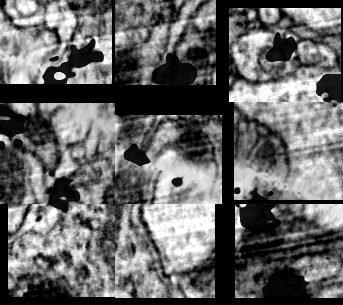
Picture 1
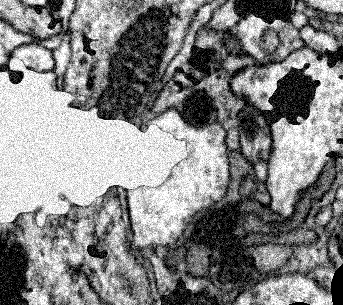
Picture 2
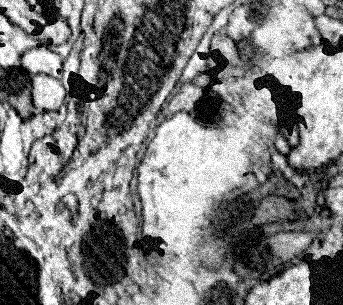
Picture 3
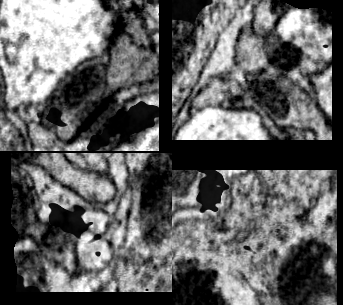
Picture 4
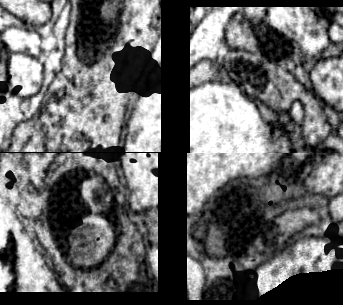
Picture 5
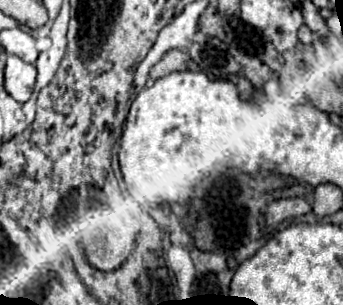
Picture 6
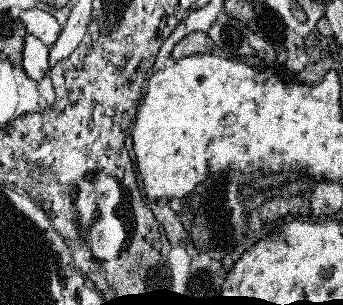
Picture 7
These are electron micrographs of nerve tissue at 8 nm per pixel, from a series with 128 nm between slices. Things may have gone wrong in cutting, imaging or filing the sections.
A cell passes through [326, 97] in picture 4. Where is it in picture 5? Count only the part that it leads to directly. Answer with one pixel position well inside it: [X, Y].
[333, 79]

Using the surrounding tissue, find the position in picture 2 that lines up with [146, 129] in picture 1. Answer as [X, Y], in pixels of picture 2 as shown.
[143, 93]

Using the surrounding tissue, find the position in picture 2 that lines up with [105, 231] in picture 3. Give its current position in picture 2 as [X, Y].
[94, 224]

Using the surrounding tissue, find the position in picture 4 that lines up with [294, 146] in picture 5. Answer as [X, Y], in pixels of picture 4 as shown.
[141, 16]

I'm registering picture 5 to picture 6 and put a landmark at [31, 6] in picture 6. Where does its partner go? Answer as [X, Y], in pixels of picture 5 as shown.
[37, 3]

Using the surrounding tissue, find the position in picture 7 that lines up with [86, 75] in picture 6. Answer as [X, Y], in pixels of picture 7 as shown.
[102, 58]

